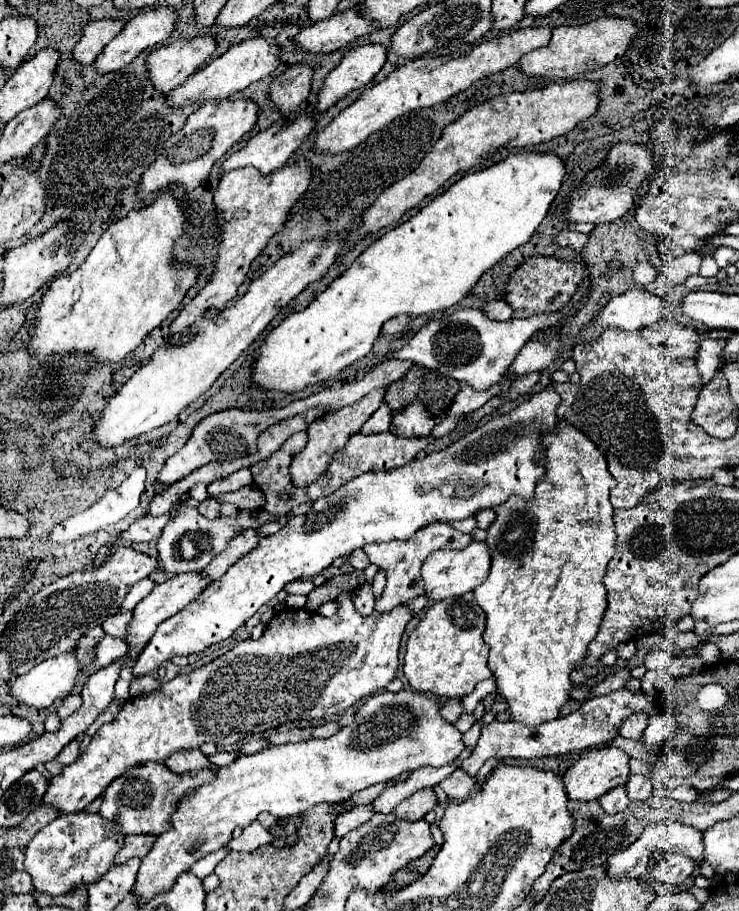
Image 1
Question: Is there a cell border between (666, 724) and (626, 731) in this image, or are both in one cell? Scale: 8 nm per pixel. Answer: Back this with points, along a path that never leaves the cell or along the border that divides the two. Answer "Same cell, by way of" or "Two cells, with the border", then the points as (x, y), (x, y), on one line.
Two cells, with the border (641, 740), (643, 730), (647, 727), (649, 716)

